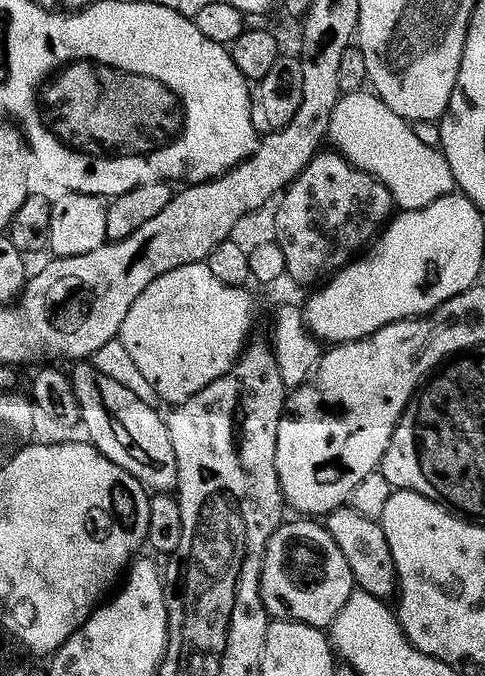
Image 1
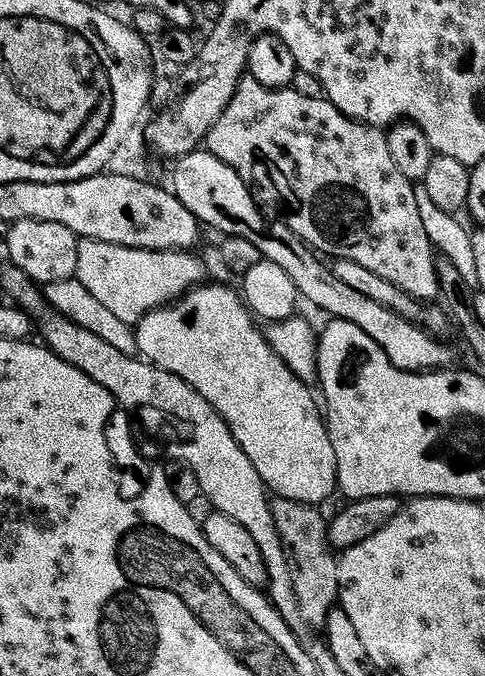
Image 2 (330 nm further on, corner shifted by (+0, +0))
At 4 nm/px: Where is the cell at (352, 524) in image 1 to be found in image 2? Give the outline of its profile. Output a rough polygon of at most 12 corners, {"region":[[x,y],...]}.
{"region":[[204,282],[134,325],[147,363],[228,424],[269,493],[323,505],[311,387],[239,291]]}

